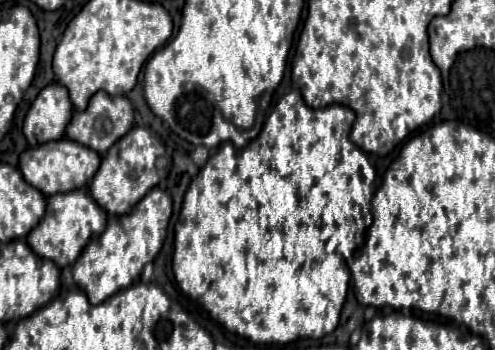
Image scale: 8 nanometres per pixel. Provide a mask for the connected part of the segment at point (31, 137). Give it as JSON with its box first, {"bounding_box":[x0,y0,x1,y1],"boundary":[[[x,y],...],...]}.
{"bounding_box":[22,83,74,147],"boundary":[[[60,83],[46,85],[38,97],[32,101],[26,117],[22,133],[30,147],[38,143],[48,143],[50,139],[64,137],[66,123],[70,123],[74,107],[70,97],[66,95],[66,87]]]}

